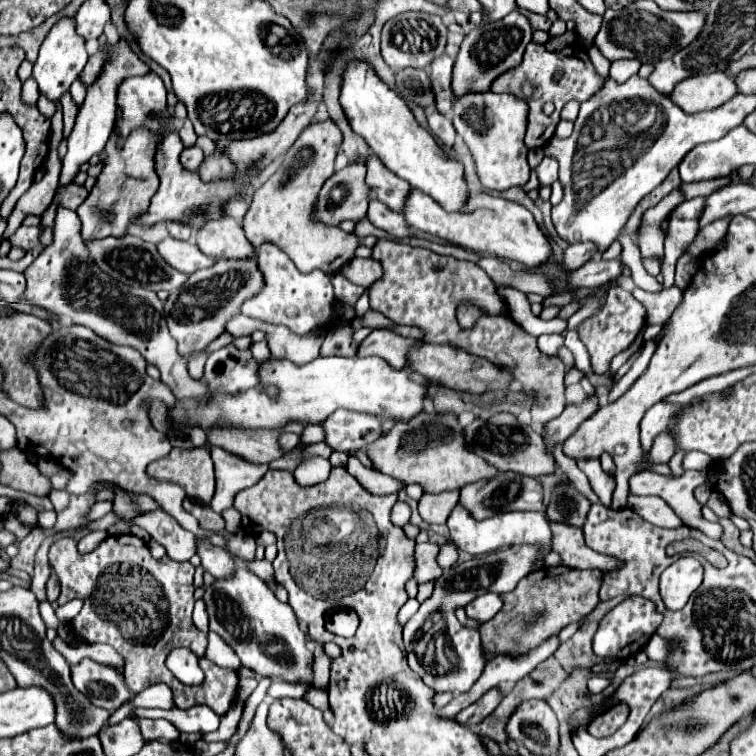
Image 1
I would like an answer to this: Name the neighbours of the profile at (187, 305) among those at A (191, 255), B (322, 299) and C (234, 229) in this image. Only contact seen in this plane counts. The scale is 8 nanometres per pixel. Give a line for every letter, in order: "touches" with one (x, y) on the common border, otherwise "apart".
A: touches (202, 268)
B: touches (258, 290)
C: touches (236, 259)

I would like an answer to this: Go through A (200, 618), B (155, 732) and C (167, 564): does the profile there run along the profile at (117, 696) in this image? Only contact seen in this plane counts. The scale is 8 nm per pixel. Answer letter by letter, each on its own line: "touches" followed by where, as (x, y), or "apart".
A: apart
B: apart
C: touches (127, 683)

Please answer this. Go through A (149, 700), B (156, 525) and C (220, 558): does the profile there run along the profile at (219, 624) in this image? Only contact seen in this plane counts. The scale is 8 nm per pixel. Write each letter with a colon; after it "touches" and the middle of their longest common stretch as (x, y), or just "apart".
A: apart
B: apart
C: touches (229, 578)

